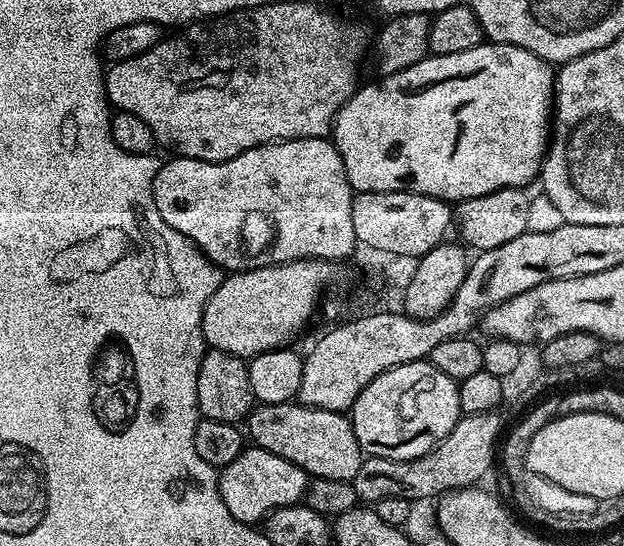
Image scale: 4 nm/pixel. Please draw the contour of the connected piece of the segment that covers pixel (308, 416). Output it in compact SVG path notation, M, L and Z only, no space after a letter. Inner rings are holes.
M299 401L270 405L262 403L253 406L246 420L246 435L255 446L266 449L278 457L286 457L286 461L294 461L312 479L329 479L330 481L350 481L354 473L358 473L358 465L362 452L358 445L358 437L354 437L351 418L338 411L327 411L317 407L305 407Z

